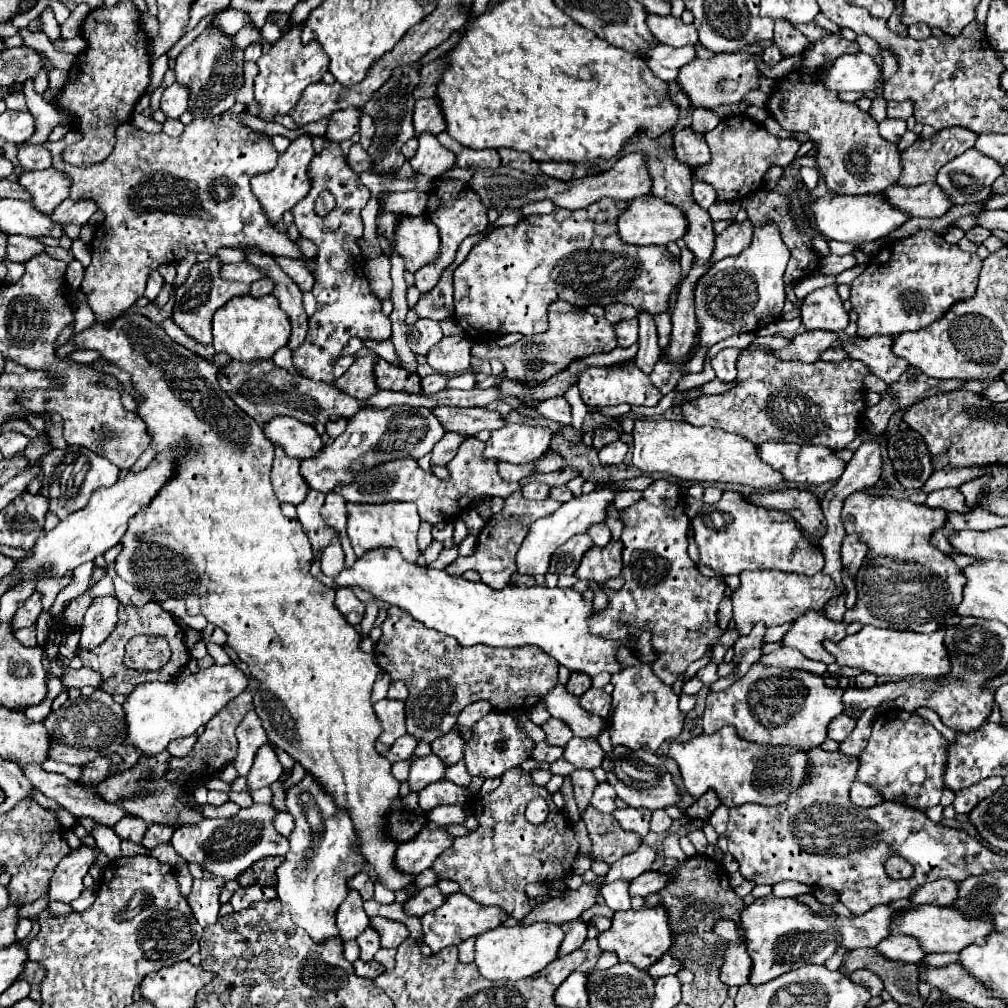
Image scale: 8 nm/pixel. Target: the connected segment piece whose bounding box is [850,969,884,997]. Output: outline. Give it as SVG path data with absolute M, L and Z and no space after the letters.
M860 969L860 971L854 971L850 973L850 979L862 987L866 987L870 991L870 995L880 995L882 989L884 989L884 983L880 977L876 977L876 973L872 971L866 971L866 969Z

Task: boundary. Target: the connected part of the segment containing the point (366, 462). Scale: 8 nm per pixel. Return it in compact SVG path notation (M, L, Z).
M364 405L360 413L348 419L346 431L334 439L334 443L326 445L316 457L300 461L300 475L308 481L310 489L330 493L338 483L354 481L358 471L376 467L390 459L414 457L430 453L432 447L442 439L444 429L430 409L424 407L392 407L392 409L376 409L372 405Z

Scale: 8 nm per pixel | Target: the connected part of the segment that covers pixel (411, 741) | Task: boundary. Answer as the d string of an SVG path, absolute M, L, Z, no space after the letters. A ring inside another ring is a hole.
M404 735L404 737L400 737L400 739L390 747L388 753L384 753L384 757L386 757L390 763L410 759L412 753L414 753L414 749L416 749L416 745L418 745L416 737L412 737L412 735Z

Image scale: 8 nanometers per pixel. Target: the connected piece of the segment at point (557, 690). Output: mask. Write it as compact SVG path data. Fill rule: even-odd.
M560 683L544 697L544 703L550 715L566 721L576 737L598 739L598 735L606 729L606 719L584 711L578 703L578 697L568 693Z

